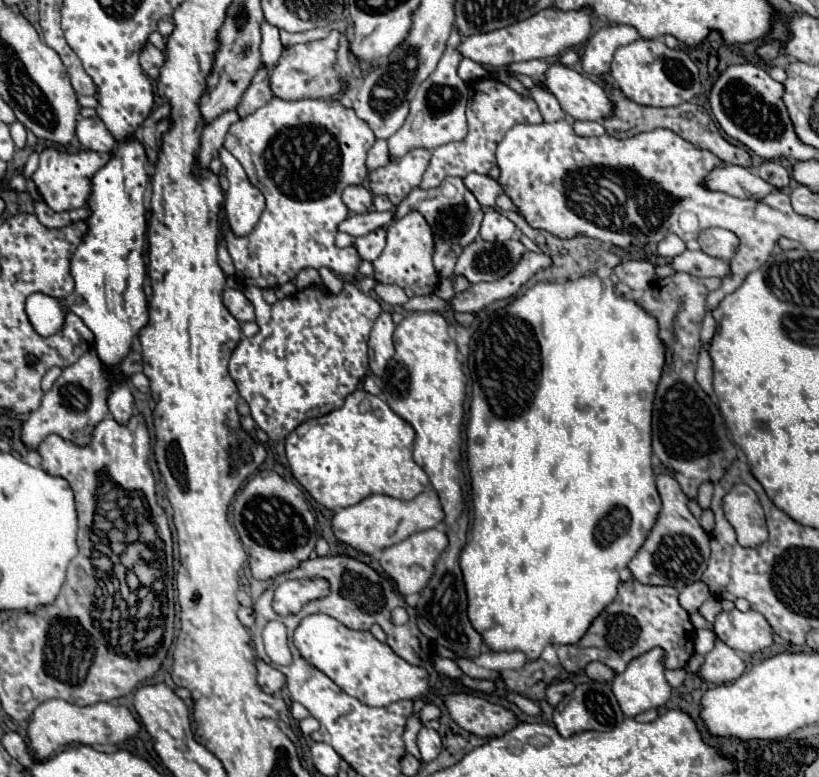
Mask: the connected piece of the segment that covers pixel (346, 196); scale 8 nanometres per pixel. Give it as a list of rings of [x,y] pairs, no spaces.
[[[348,186],[342,194],[342,200],[354,214],[364,214],[372,210],[372,194],[364,186]]]

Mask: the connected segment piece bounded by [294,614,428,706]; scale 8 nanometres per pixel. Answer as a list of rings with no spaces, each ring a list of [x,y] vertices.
[[[328,614],[306,616],[294,630],[294,646],[300,650],[304,660],[366,706],[388,706],[400,700],[416,700],[428,688],[428,672],[424,668],[408,664],[370,632],[350,630]]]

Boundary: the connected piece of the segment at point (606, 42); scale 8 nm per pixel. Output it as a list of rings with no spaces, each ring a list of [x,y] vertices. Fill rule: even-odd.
[[[618,24],[618,26],[602,28],[586,44],[586,50],[584,50],[584,56],[582,56],[584,72],[596,74],[596,76],[608,74],[616,48],[624,46],[624,44],[632,44],[638,38],[640,38],[640,34],[632,26]]]

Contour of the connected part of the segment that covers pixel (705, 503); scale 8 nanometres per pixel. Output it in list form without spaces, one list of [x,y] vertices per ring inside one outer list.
[[[705,482],[700,486],[697,501],[703,510],[706,510],[710,507],[713,490],[714,484],[712,482]]]

